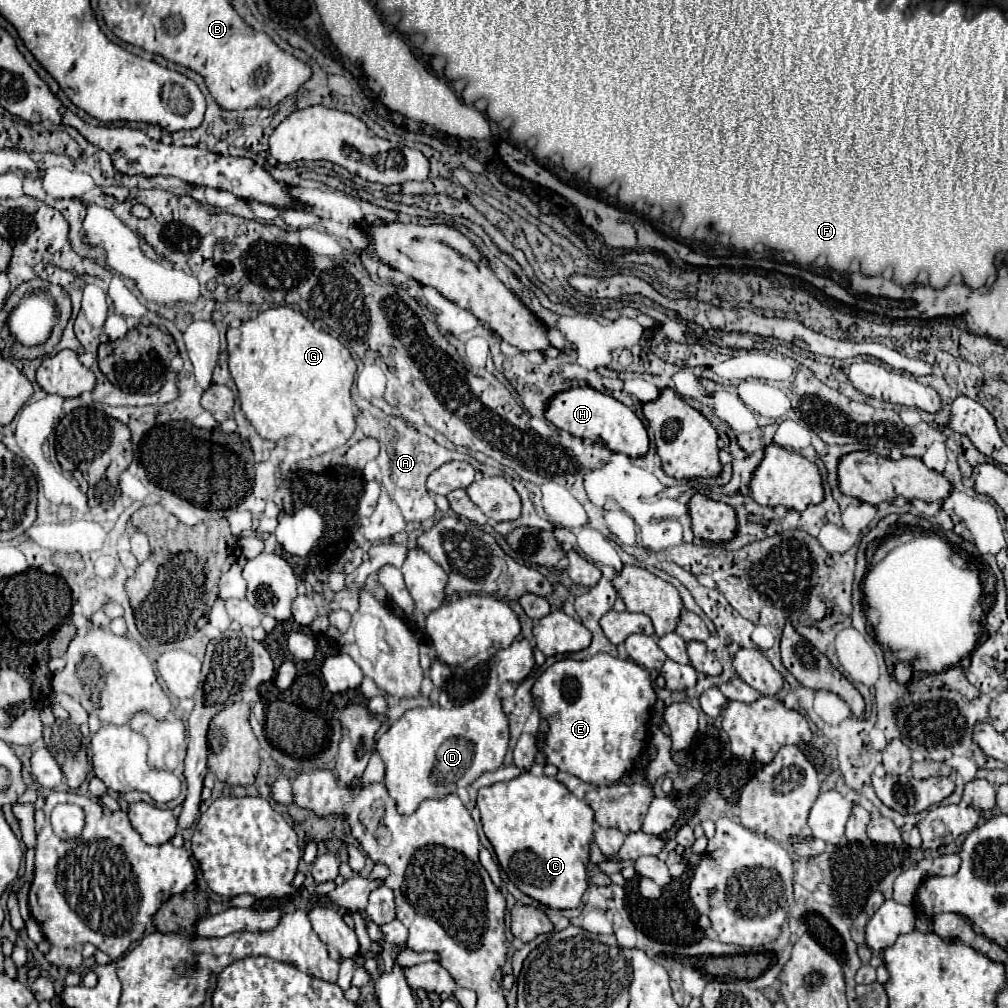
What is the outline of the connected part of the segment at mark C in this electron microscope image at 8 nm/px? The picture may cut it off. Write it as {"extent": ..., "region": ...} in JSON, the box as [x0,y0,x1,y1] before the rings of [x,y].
{"extent":[477,771,593,909],"region":[[[527,771],[511,781],[481,787],[477,807],[481,811],[483,831],[495,849],[499,865],[525,895],[551,909],[573,909],[579,905],[579,899],[587,889],[585,863],[589,861],[589,843],[593,839],[593,809],[585,801],[577,799],[557,779]]]}

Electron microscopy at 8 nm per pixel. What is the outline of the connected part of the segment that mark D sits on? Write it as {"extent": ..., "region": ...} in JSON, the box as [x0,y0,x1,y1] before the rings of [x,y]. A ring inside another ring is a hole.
{"extent":[377,641,533,813],"region":[[[513,641],[509,647],[497,651],[489,661],[489,673],[487,673],[487,683],[481,689],[481,693],[453,709],[443,709],[439,705],[429,705],[429,707],[415,707],[409,709],[397,723],[389,727],[387,733],[383,733],[377,741],[377,751],[383,757],[387,775],[385,775],[385,785],[391,793],[391,797],[397,801],[399,813],[413,813],[421,801],[425,799],[439,799],[447,793],[457,791],[457,787],[467,787],[473,783],[481,773],[485,771],[495,771],[503,765],[505,753],[507,753],[507,743],[509,743],[509,719],[505,719],[505,711],[501,711],[501,697],[499,697],[499,687],[509,681],[509,683],[519,683],[523,681],[533,665],[533,649],[529,641]]]}

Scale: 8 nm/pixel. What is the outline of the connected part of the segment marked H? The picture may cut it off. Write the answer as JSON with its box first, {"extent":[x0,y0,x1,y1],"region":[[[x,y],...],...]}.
{"extent":[545,387,649,459],"region":[[[577,387],[577,389],[557,393],[549,401],[545,417],[557,429],[563,429],[563,431],[567,431],[567,433],[571,433],[575,437],[599,441],[599,443],[607,445],[611,451],[625,453],[625,455],[629,455],[633,459],[643,457],[649,451],[649,435],[647,435],[645,425],[641,423],[641,419],[627,405],[617,401],[615,397],[599,393],[599,391],[589,389],[589,387],[587,389]]]}

